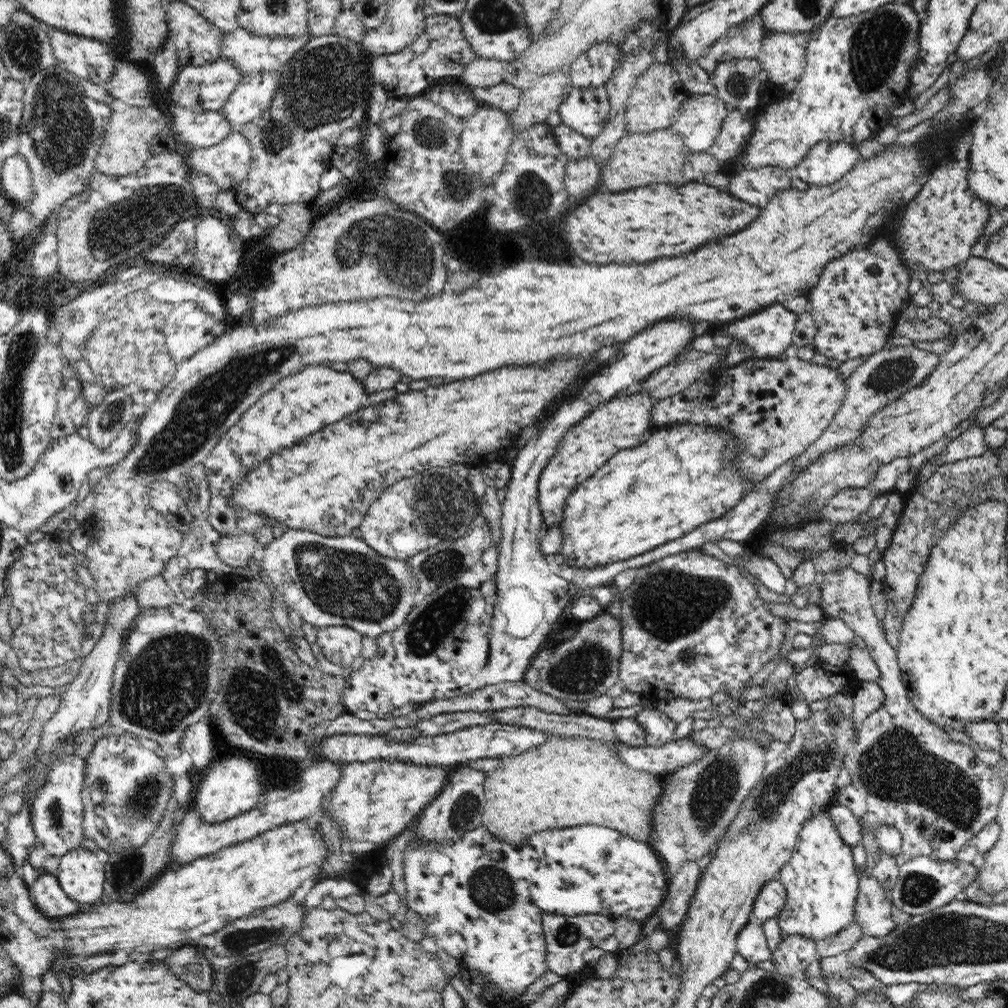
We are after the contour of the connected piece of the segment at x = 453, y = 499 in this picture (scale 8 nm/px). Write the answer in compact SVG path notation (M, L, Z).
M434 467L423 470L422 474L399 480L379 496L380 500L374 502L360 523L360 538L380 556L405 560L414 556L418 551L427 549L427 542L423 542L423 534L419 530L411 530L411 526L428 526L434 536L440 541L450 541L464 536L472 519L479 514L479 498L476 497L466 478L459 476L450 467Z

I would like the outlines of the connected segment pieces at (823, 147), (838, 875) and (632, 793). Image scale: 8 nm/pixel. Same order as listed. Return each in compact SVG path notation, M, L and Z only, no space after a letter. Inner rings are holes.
M822 141L815 144L810 152L793 167L798 179L806 184L832 184L840 180L862 157L849 143Z
M830 805L817 809L804 822L792 858L779 872L778 879L786 890L786 902L775 918L784 939L798 935L817 944L854 923L858 867L853 847L842 840L829 810Z
M549 736L543 743L532 746L522 754L502 757L495 770L485 773L486 802L481 825L499 840L512 845L522 844L524 838L528 838L534 832L554 830L564 826L580 826L580 824L606 826L618 830L620 834L647 843L651 835L651 830L648 830L651 810L660 800L662 792L664 789L662 789L661 777L630 768L619 760L610 745L604 741L582 736Z

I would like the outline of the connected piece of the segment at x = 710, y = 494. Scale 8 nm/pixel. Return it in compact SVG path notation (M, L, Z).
M684 423L681 425L667 426L668 430L656 430L656 434L652 433L650 440L646 440L644 444L636 446L636 448L619 450L605 466L602 466L598 472L595 472L588 480L579 484L572 494L568 496L566 502L566 510L564 510L564 520L562 520L562 545L558 552L563 557L568 558L567 562L573 569L582 567L592 568L595 566L604 566L616 560L624 560L624 558L632 558L644 554L661 544L666 544L671 540L680 538L688 532L692 532L696 527L704 524L705 522L715 520L724 516L731 508L736 506L737 502L745 495L746 491L752 486L748 479L740 473L737 465L734 462L736 458L736 441L732 439L732 433L716 429L716 427L706 427L696 423Z

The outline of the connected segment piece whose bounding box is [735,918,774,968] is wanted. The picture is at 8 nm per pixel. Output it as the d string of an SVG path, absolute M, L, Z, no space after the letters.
M752 918L741 928L736 943L737 952L751 967L760 968L762 962L772 960L773 952L766 945L764 931L759 921Z

